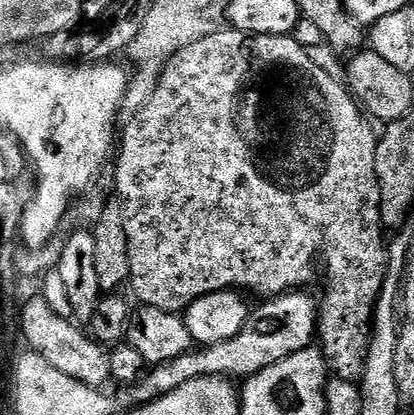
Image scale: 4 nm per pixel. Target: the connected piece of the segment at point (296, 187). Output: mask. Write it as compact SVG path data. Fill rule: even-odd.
M225 27L225 30L223 29L214 31L211 35L199 39L199 43L191 43L191 47L183 47L183 51L179 51L175 56L165 62L165 70L161 73L159 80L157 80L157 86L151 95L151 99L134 116L137 118L126 127L125 135L122 139L120 136L119 154L115 159L115 165L117 161L118 193L116 193L116 196L119 198L125 211L127 251L131 259L129 285L131 286L131 290L133 289L134 295L138 297L138 302L141 305L159 307L168 313L181 313L188 305L195 303L195 299L199 299L203 295L211 295L212 293L244 291L246 294L258 293L258 298L268 299L270 297L278 297L281 293L305 291L313 287L309 285L322 285L325 288L325 294L320 294L319 297L319 316L317 319L319 348L325 354L325 359L329 363L329 372L333 377L338 377L344 381L360 382L363 371L365 370L365 360L369 354L369 341L373 337L373 308L377 305L381 288L385 282L385 272L389 269L389 251L386 242L384 240L381 242L381 233L383 234L383 226L381 224L381 196L379 195L379 179L375 175L375 147L377 146L378 134L375 132L375 129L373 133L372 127L374 128L374 126L367 120L366 114L363 112L361 106L357 104L357 100L349 92L348 88L338 78L337 82L323 66L316 65L309 58L308 51L296 41L298 39L296 36L276 37L275 35L255 35L254 33L241 33L238 29L232 27Z

